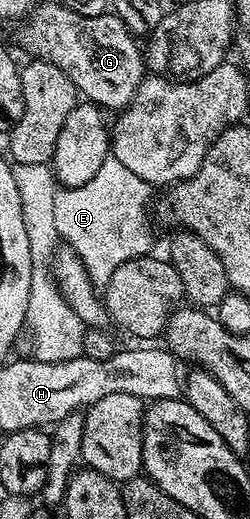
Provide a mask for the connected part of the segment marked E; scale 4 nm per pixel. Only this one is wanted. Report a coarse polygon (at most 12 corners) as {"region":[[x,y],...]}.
{"region":[[109,154],[56,189],[60,239],[104,287],[152,251],[151,187]]}

